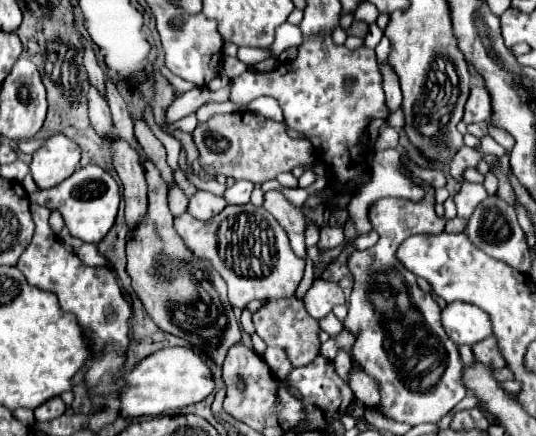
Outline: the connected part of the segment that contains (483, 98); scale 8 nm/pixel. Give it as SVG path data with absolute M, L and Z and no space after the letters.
M473 83L471 95L469 95L467 105L465 105L465 117L463 117L463 121L469 125L469 123L481 123L481 121L487 121L489 117L491 117L489 93L485 91L483 85Z

